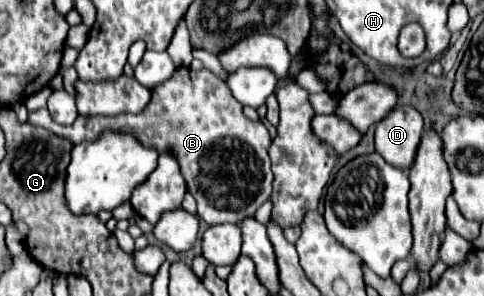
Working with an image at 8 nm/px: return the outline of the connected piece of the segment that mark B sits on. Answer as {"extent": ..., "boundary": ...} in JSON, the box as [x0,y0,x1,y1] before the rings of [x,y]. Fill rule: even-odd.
{"extent":[29,66,273,226],"boundary":[[[181,66],[167,82],[151,92],[151,102],[139,114],[79,116],[71,126],[59,126],[51,120],[47,108],[39,108],[29,114],[29,122],[73,144],[95,140],[103,130],[135,134],[145,146],[171,152],[175,160],[179,160],[187,188],[197,202],[197,216],[209,226],[223,222],[239,224],[243,218],[251,218],[261,204],[269,200],[273,184],[271,160],[267,154],[271,136],[263,122],[249,120],[227,84],[209,70]]]}

